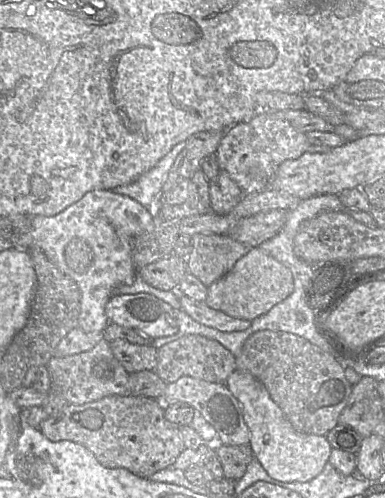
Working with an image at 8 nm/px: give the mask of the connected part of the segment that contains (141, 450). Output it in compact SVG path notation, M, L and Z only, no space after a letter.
M133 394L110 395L82 405L67 403L58 413L42 421L38 429L50 441L69 440L84 446L104 467L125 468L139 477L149 478L172 466L185 449L179 426L166 420L164 408L159 399Z

